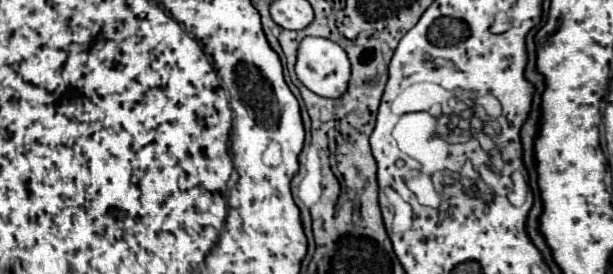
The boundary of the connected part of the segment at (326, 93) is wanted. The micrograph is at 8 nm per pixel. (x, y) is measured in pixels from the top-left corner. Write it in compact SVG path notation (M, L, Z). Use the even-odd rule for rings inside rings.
M304 38L298 48L296 74L300 82L314 94L324 96L324 98L338 98L346 94L346 86L350 82L350 60L348 60L346 50L342 50L340 44L328 38Z

